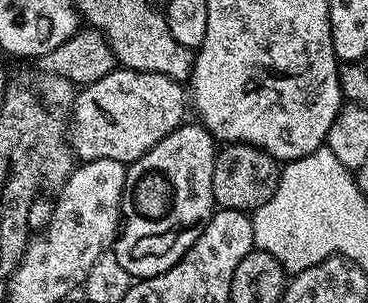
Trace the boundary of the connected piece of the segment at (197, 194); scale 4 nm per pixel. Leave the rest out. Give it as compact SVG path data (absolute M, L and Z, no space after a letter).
M184 124L145 156L127 166L121 229L113 253L132 279L152 278L177 264L201 236L217 207L213 196L213 164L217 139L201 124Z

